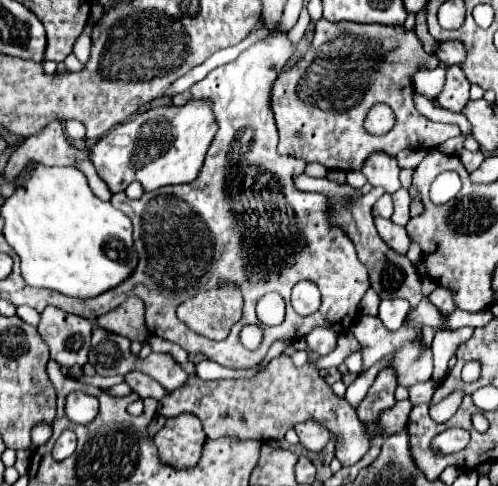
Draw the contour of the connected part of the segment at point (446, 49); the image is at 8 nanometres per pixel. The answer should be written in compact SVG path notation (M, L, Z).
M447 40L447 42L441 42L439 48L437 48L437 56L443 64L447 66L463 66L465 58L467 58L467 52L465 52L465 44L461 40Z

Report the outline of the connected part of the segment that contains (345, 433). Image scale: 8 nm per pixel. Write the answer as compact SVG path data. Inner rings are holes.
M279 356L279 358L271 360L269 366L261 374L257 374L253 380L209 380L209 382L203 382L201 378L189 378L187 386L173 390L171 396L159 400L159 414L161 416L173 418L181 412L195 414L201 420L207 438L237 438L237 440L259 440L259 442L261 440L263 442L283 440L283 436L289 428L295 428L295 424L299 424L299 422L313 420L313 422L325 426L335 436L335 456L343 466L353 466L355 462L359 462L365 456L365 452L369 450L371 438L373 438L371 434L367 434L369 430L359 420L359 416L351 408L351 404L347 400L335 396L331 386L319 376L319 372L311 364L305 364L303 368L295 368L291 358L287 358L287 356Z

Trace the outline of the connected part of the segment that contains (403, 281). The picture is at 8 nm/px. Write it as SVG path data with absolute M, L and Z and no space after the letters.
M373 188L371 192L363 194L361 198L351 198L347 202L333 202L333 198L327 196L327 216L329 216L329 224L343 230L351 242L355 244L355 250L357 250L357 256L359 260L367 266L369 270L369 280L371 280L371 286L373 290L379 294L379 298L405 298L411 302L411 306L415 308L421 300L421 276L417 274L417 268L415 264L407 258L407 254L399 254L395 252L393 248L389 248L381 236L377 234L375 230L375 224L373 224L373 216L371 216L371 210L373 210L373 204L383 196L385 192L381 188Z

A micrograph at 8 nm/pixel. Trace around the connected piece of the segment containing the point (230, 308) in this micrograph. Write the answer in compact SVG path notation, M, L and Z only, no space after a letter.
M235 286L201 292L195 298L185 300L177 308L177 318L205 338L227 338L231 326L235 324L235 318L241 318L241 294Z

